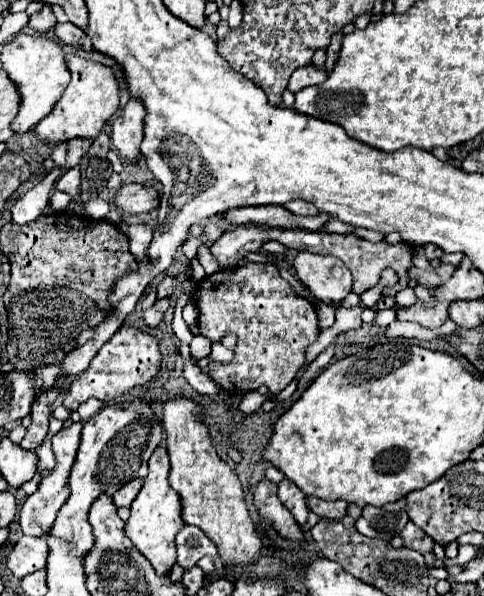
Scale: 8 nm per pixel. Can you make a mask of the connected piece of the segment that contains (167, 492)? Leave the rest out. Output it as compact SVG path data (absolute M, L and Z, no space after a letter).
M159 446L149 458L149 474L143 482L139 496L133 500L131 516L125 522L125 534L131 538L131 542L135 542L139 552L143 552L143 556L155 566L155 570L159 574L169 572L171 566L175 564L175 558L177 558L175 536L185 526L185 522L181 518L183 506L181 506L179 494L175 494L169 484L169 468L171 468L171 464L169 464L167 448Z

